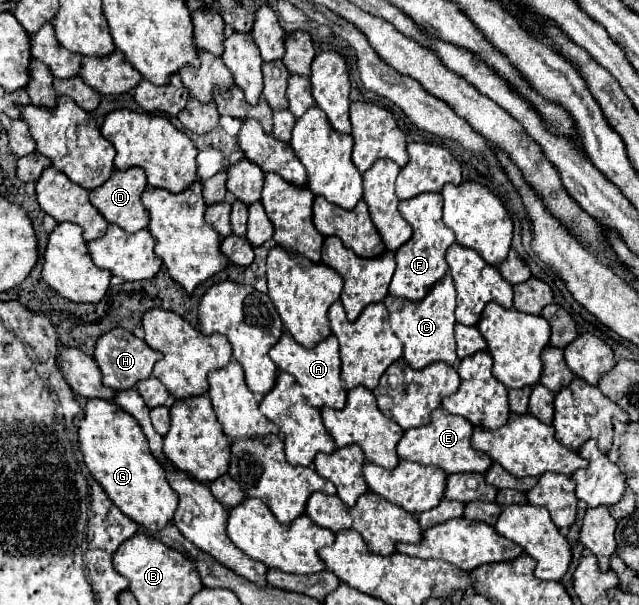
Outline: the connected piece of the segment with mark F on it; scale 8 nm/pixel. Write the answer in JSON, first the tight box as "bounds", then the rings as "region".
{"bounds":[389,193,455,301],"region":[[[423,193],[417,195],[415,199],[399,203],[399,213],[413,227],[413,237],[395,251],[397,269],[389,285],[389,293],[393,297],[403,297],[407,301],[421,301],[427,295],[427,291],[447,273],[449,267],[445,261],[445,253],[455,243],[455,235],[441,221],[441,209],[443,209],[443,199],[439,193]]]}

